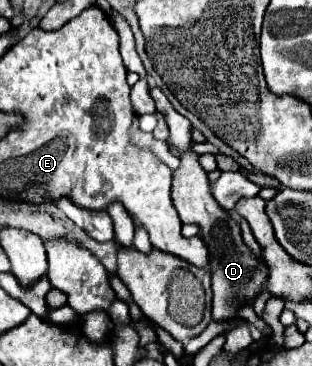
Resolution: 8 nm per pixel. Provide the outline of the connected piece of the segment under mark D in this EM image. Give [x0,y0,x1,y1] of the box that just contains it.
[151,87,267,321]

